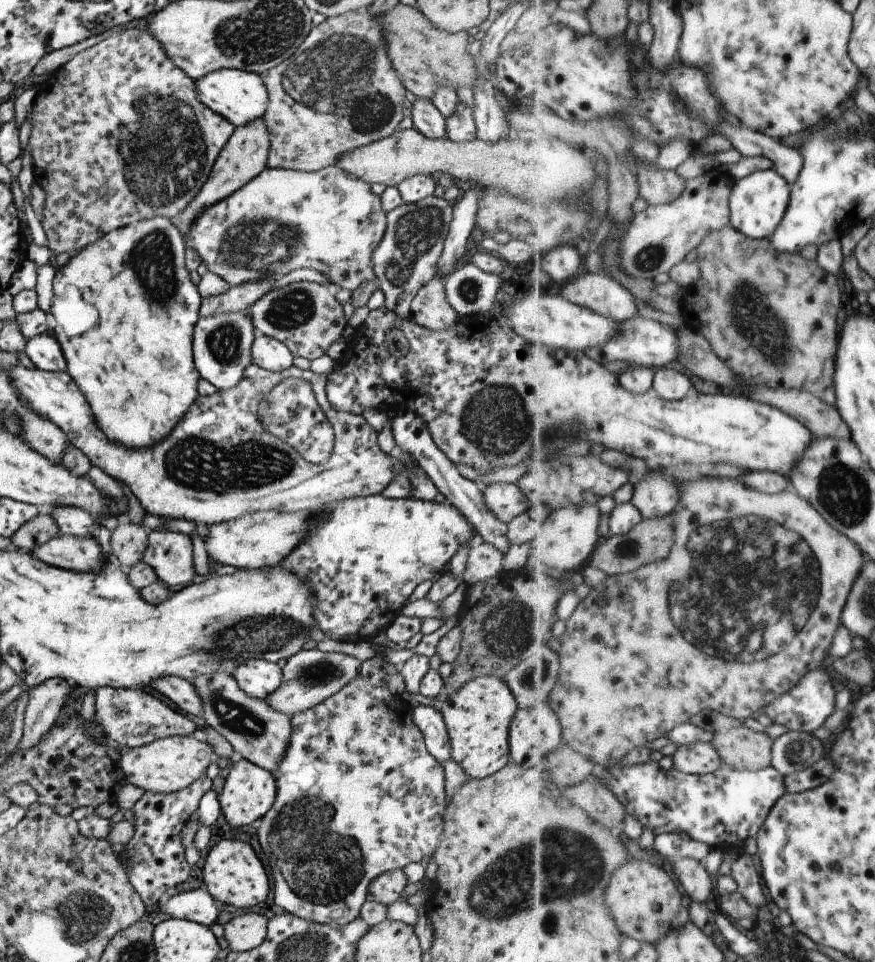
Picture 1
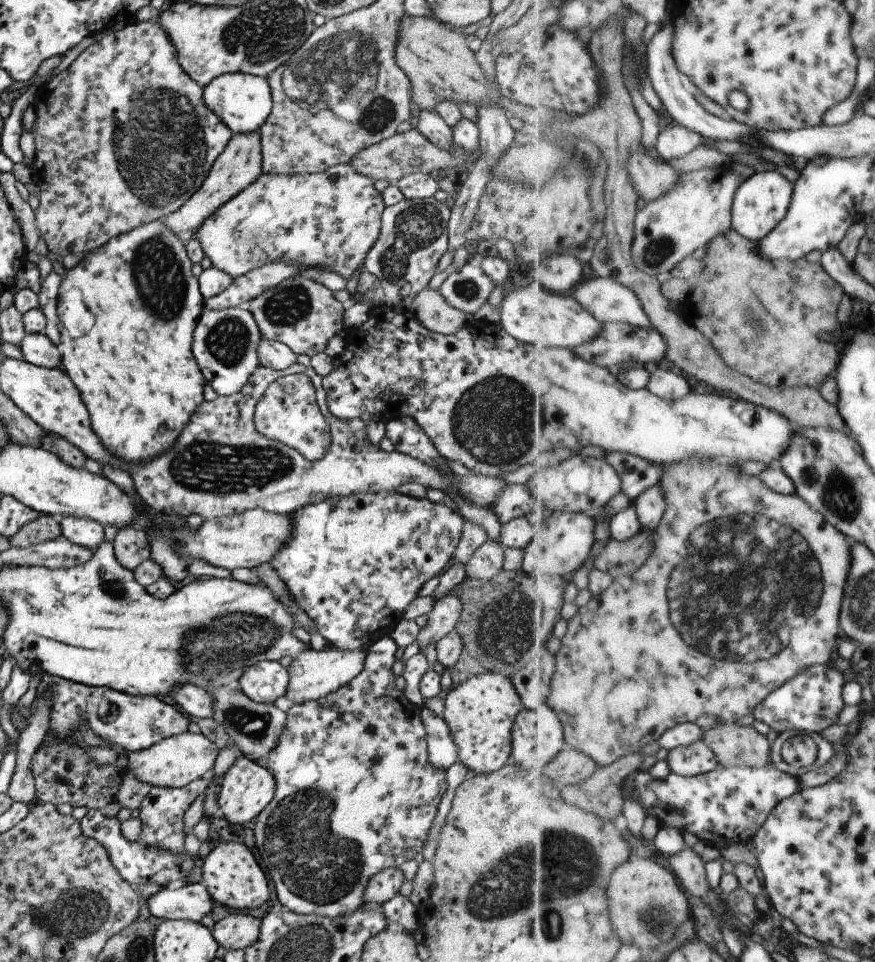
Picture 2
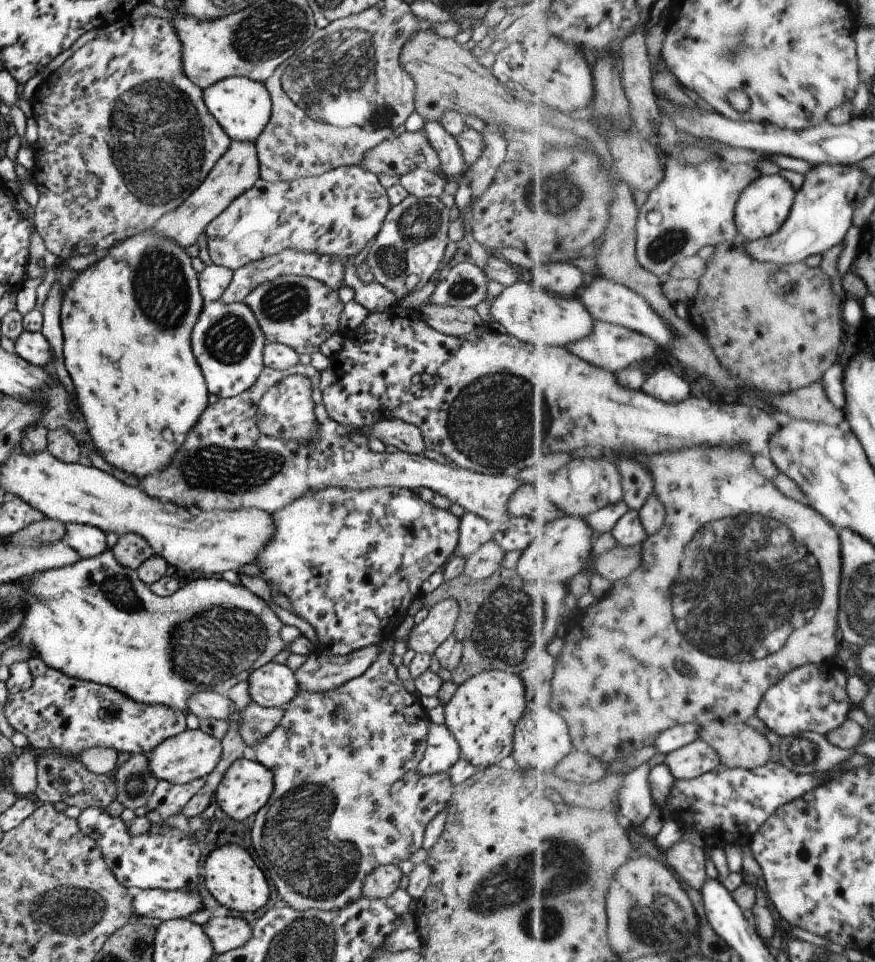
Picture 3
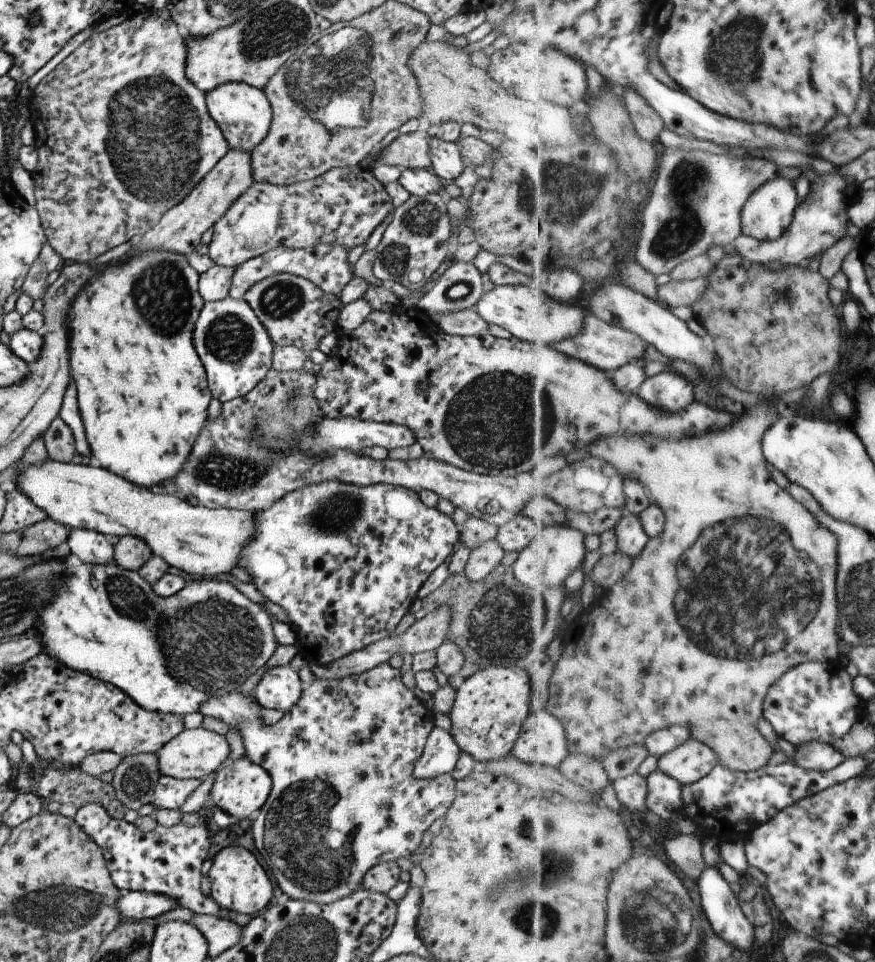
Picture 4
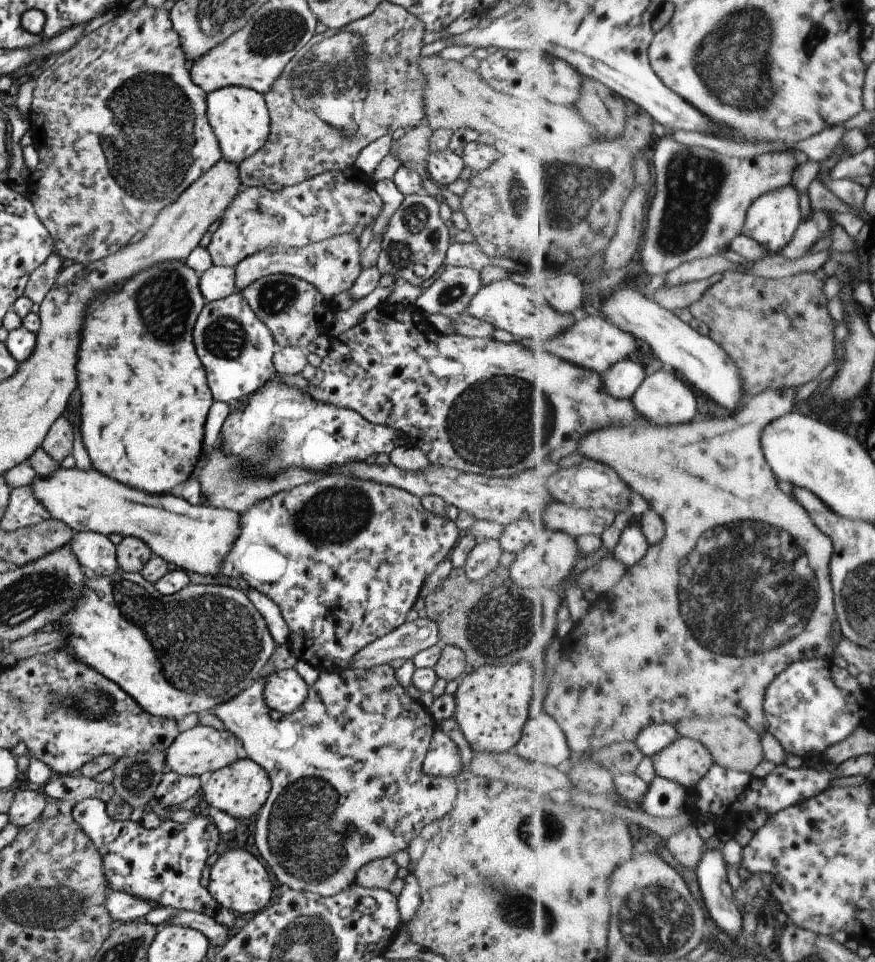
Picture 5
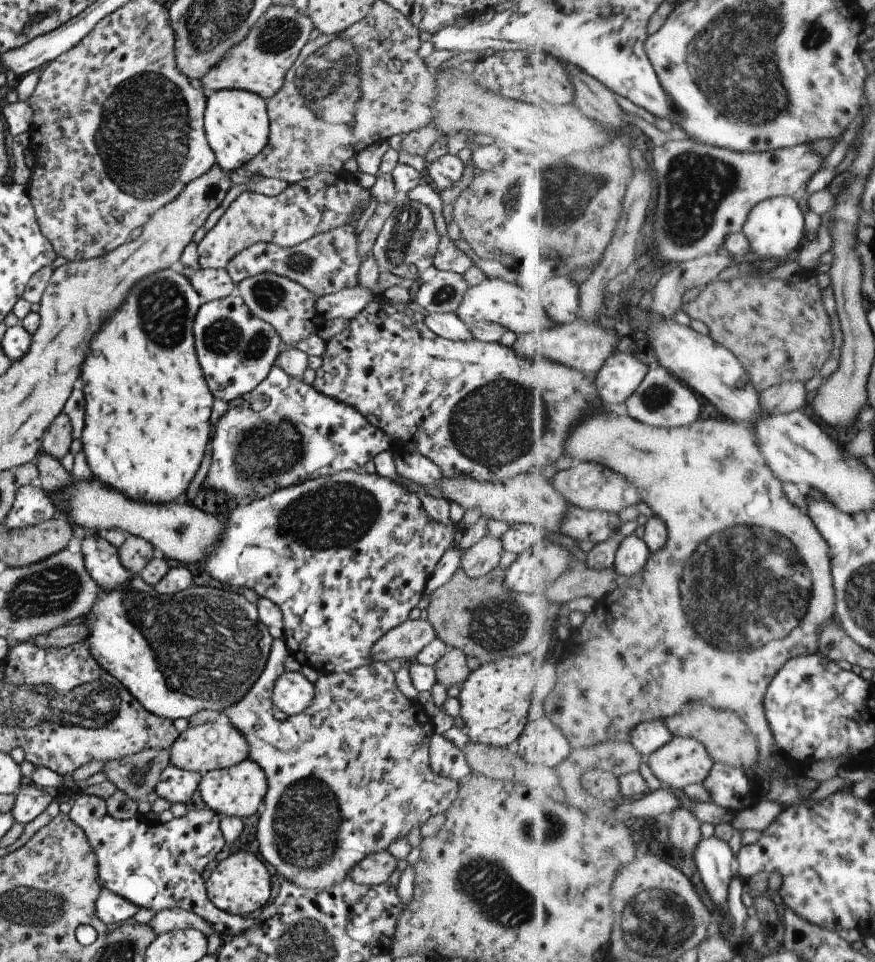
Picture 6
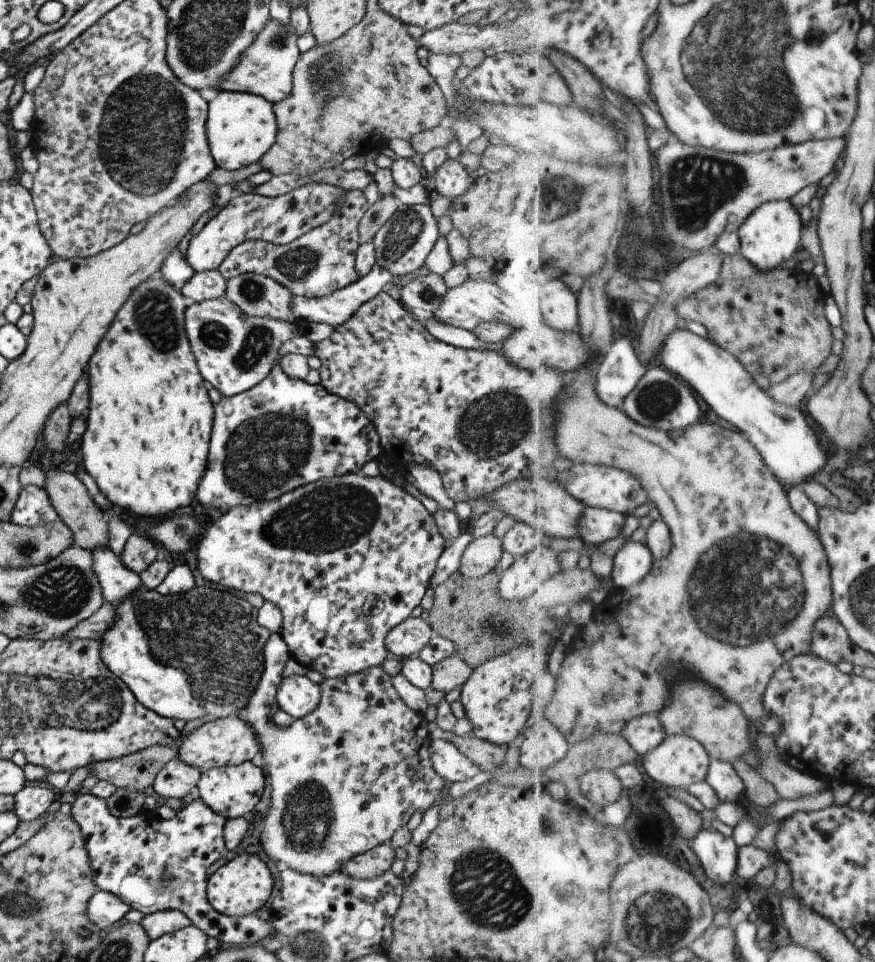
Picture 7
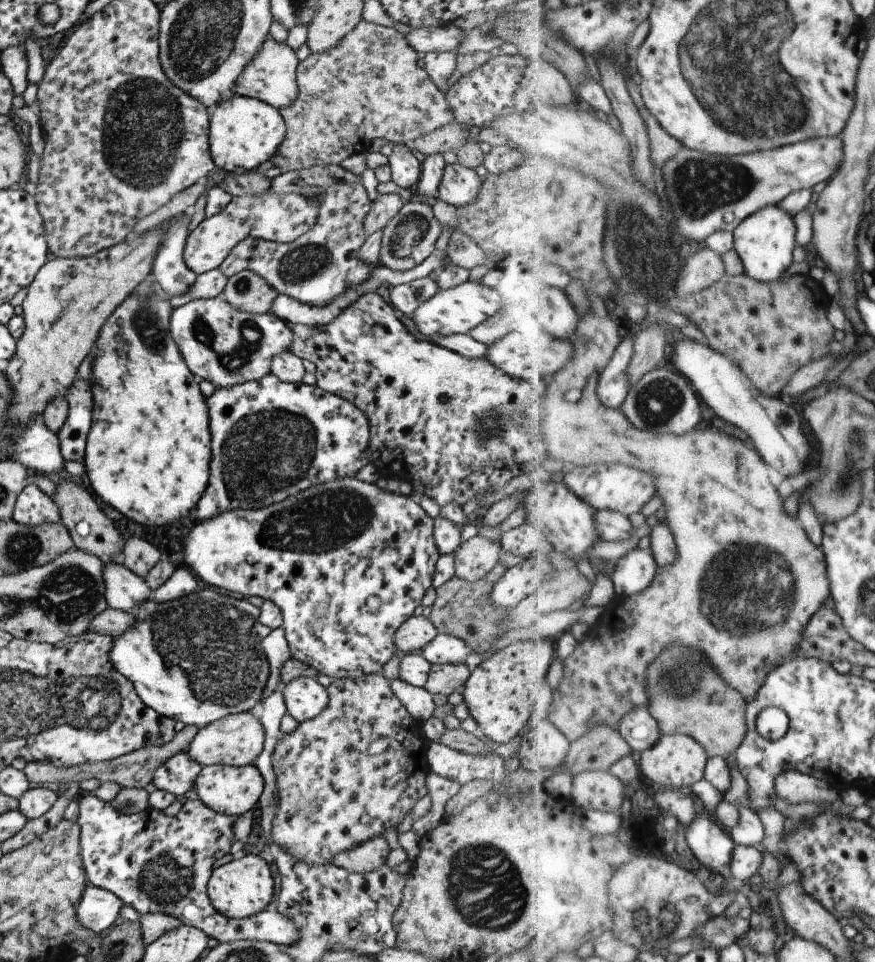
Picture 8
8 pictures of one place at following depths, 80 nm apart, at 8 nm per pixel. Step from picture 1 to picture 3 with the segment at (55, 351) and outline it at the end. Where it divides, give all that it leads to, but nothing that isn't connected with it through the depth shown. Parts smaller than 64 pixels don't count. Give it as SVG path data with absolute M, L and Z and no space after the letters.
M21 331L14 340L14 350L18 357L32 365L44 367L52 360L52 349L40 331Z

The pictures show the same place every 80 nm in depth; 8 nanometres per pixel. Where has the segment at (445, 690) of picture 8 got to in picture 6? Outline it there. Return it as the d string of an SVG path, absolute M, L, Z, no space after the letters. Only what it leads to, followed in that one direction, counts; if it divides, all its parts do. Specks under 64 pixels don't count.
M449 647L449 650L433 664L434 677L445 688L451 685L460 686L470 673L466 665L465 654L461 649Z

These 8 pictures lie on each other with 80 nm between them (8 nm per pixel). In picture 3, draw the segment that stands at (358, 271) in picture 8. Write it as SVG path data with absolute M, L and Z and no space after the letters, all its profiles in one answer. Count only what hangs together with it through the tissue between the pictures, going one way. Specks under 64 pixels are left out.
M285 249L234 270L229 286L221 293L218 301L223 304L241 303L245 296L260 284L271 282L277 277L285 275L309 277L322 282L326 287L337 290L341 284L343 272L344 268L336 258L320 255L319 253L304 253L293 249Z

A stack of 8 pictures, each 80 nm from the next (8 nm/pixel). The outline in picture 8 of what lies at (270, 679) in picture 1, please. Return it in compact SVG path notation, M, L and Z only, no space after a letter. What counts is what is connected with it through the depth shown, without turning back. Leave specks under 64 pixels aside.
M295 677L280 687L286 713L298 723L315 717L328 701L324 687L314 677Z

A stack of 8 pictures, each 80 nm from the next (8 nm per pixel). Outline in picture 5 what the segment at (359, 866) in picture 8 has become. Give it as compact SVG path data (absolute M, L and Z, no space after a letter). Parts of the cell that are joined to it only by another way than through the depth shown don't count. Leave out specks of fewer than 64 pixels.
M392 857L373 859L356 872L354 883L368 889L386 889L395 878L397 868Z

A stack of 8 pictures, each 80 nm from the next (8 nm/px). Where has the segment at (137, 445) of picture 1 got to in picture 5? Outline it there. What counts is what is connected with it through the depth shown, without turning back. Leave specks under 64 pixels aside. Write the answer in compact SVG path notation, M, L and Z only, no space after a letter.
M165 261L148 266L132 274L125 282L121 292L99 293L85 307L80 337L78 338L77 362L75 363L76 388L79 390L79 430L81 442L87 452L91 468L106 474L121 484L142 490L147 494L167 494L171 487L188 478L193 465L202 452L203 429L207 409L211 406L212 396L206 383L206 374L197 358L192 341L192 328L205 301L198 289L198 274L185 265L184 261Z

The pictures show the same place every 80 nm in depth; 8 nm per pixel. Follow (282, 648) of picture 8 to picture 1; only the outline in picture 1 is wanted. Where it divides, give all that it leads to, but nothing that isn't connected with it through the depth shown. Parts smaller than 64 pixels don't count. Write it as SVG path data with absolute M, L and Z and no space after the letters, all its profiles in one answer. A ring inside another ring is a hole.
M375 646L378 648L378 656L373 657L372 659L366 660L360 664L360 669L357 674L343 686L336 693L333 693L329 698L323 700L319 704L315 706L309 707L307 710L303 712L298 712L294 714L290 720L291 732L290 739L287 745L287 748L284 752L284 757L281 759L280 764L278 765L278 770L275 772L276 779L276 793L273 804L269 807L269 810L265 812L265 814L258 820L256 823L257 830L255 834L257 835L258 843L260 844L261 850L265 858L267 859L267 866L269 866L269 870L271 870L271 874L273 876L273 892L274 892L274 903L282 908L285 913L289 913L290 915L299 917L304 921L309 921L310 923L319 923L320 925L329 925L331 928L341 928L345 926L347 923L354 921L359 914L359 909L361 908L361 904L366 900L366 892L367 885L380 874L383 874L387 871L392 871L395 869L401 869L405 864L409 864L409 862L419 862L419 860L423 860L423 858L430 858L432 854L435 852L437 845L440 841L440 834L442 833L442 824L443 824L443 814L445 805L445 791L443 790L443 786L445 786L445 781L443 779L443 769L441 765L436 761L436 758L433 758L433 755L428 753L426 746L424 745L424 740L422 737L422 732L412 723L411 713L412 708L407 702L401 699L399 695L393 695L389 693L389 690L385 688L385 682L383 677L385 673L381 670L381 664L384 663L382 660L382 650L387 649L385 646ZM165 675L154 678L151 682L148 682L148 685L174 702L181 712L200 716L199 696L189 681L176 676Z

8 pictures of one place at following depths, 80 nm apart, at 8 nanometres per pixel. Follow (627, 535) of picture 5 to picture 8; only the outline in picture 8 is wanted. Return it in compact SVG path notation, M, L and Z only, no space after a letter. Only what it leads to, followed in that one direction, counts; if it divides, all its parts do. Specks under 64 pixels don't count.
M636 547L615 562L612 572L614 589L619 597L643 592L652 584L658 571L658 564L652 549Z

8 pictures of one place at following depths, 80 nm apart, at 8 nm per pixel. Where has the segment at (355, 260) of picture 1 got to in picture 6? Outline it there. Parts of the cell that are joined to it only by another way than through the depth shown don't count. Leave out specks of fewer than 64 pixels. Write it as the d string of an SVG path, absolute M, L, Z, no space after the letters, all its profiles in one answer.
M343 170L317 173L288 184L275 196L242 191L229 204L215 226L197 243L200 268L224 268L238 252L255 243L292 247L316 234L342 227L360 207L365 209L369 202L370 191L351 179L352 174Z

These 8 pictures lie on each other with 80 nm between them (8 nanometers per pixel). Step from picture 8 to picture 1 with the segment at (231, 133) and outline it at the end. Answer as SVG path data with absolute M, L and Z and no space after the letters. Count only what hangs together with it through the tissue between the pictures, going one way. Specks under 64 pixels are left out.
M217 69L208 72L194 81L194 88L198 102L211 109L211 112L221 115L234 127L262 117L268 99L259 75L239 69Z

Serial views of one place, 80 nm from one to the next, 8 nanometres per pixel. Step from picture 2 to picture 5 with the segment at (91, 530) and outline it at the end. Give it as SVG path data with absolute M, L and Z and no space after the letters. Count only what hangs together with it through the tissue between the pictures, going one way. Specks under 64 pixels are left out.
M93 531L73 532L68 543L85 572L108 575L117 568L116 546L105 535Z

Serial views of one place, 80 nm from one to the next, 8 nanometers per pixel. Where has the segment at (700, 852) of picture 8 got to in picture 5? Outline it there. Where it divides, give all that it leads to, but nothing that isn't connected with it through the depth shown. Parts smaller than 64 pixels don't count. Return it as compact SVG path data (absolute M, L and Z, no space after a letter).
M705 850L695 871L709 916L721 930L736 937L743 932L743 913L737 906L734 889L727 878L729 860L725 850Z

